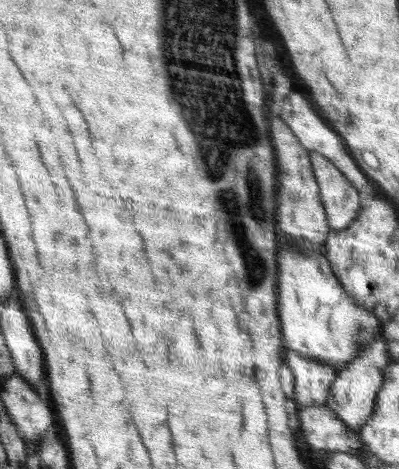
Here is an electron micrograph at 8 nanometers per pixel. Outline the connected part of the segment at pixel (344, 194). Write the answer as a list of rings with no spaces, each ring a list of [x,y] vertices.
[[[309,151],[330,231],[342,231],[357,217],[359,190],[325,156]]]

